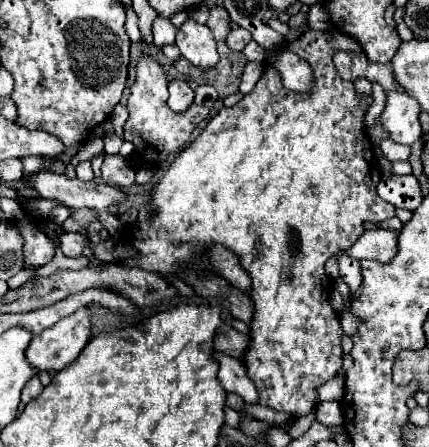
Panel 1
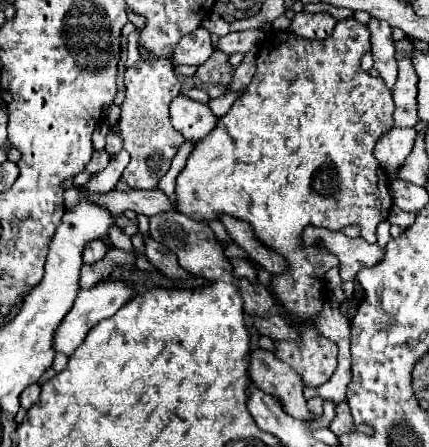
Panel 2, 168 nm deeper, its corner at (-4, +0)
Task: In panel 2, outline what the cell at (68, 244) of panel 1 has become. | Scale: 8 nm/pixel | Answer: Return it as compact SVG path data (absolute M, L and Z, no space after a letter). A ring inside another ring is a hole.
M93 240L85 246L85 252L83 252L83 262L85 264L95 264L99 260L103 260L107 254L107 246L101 242L101 240Z

